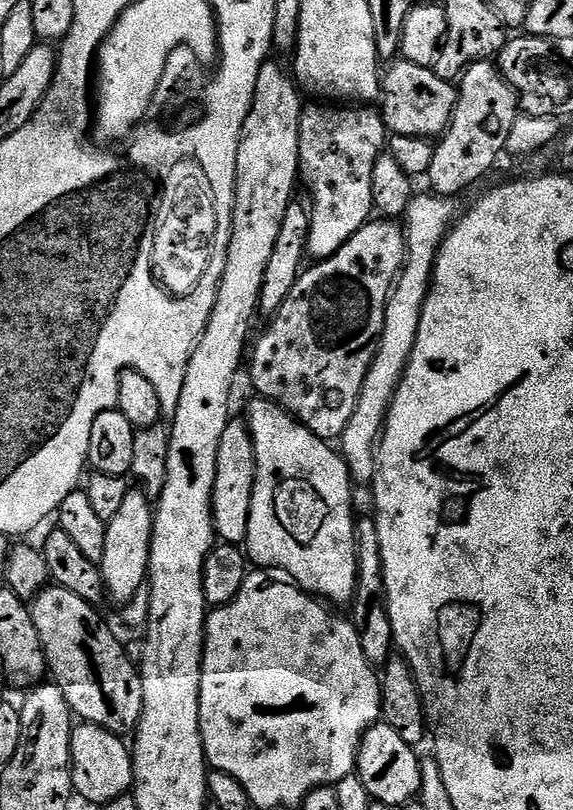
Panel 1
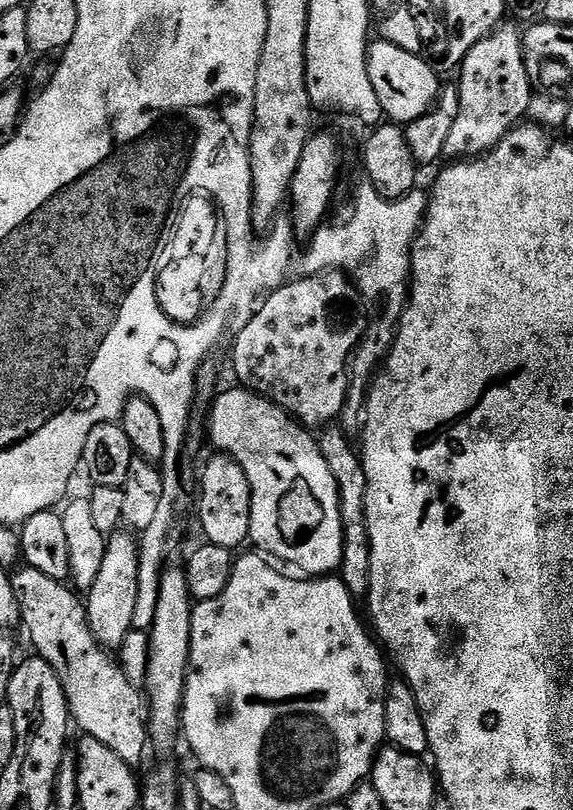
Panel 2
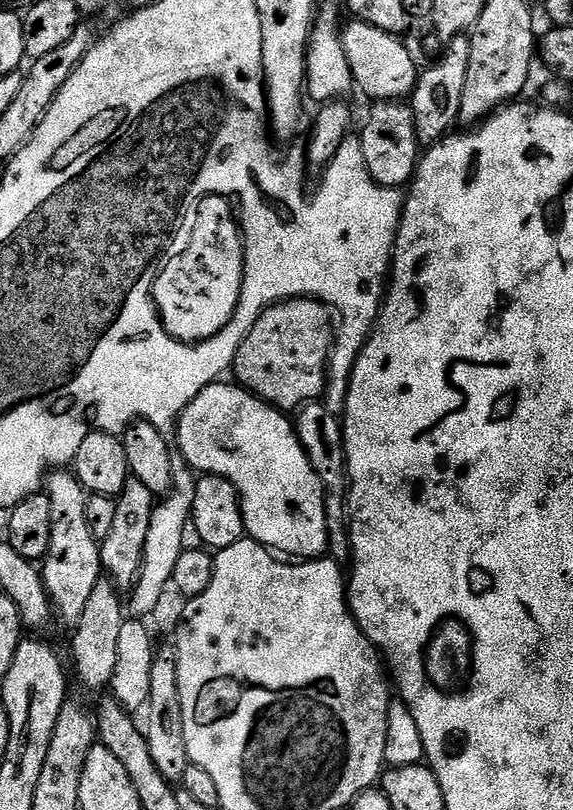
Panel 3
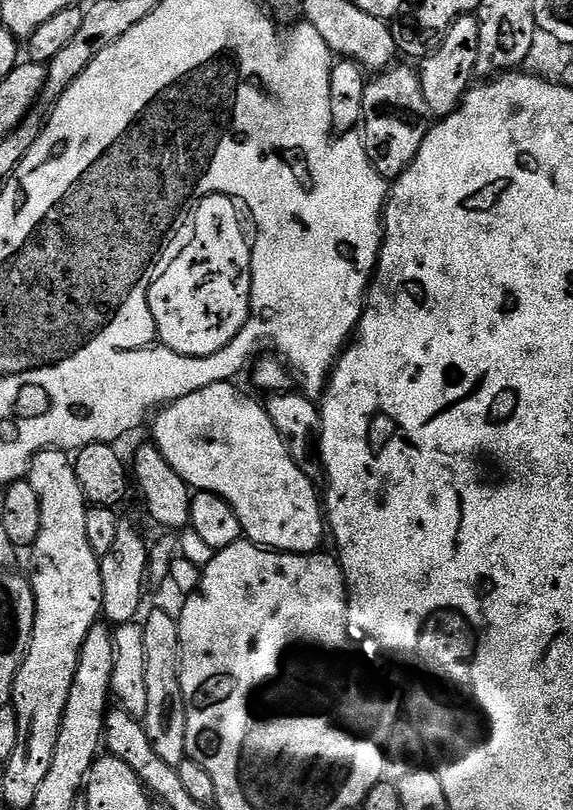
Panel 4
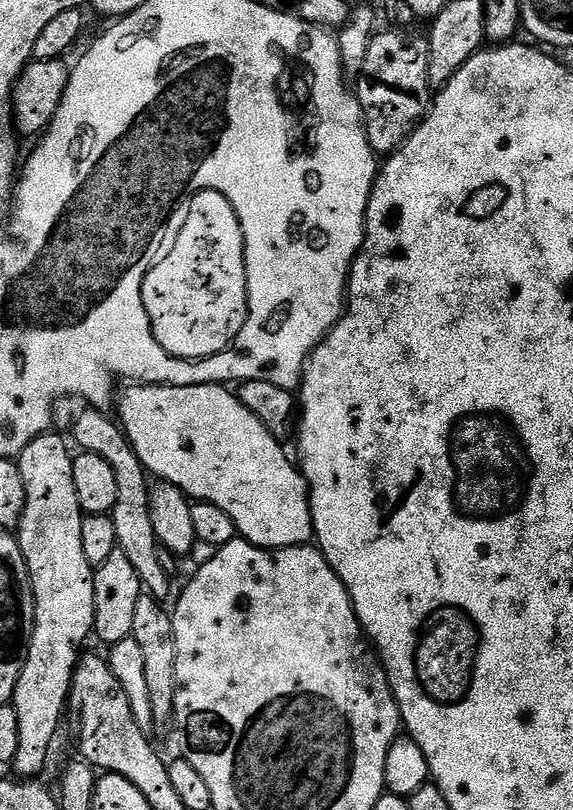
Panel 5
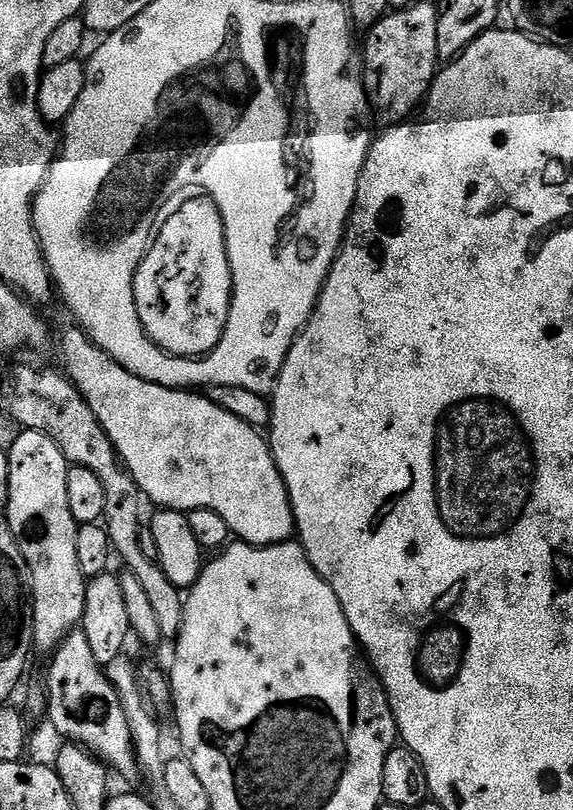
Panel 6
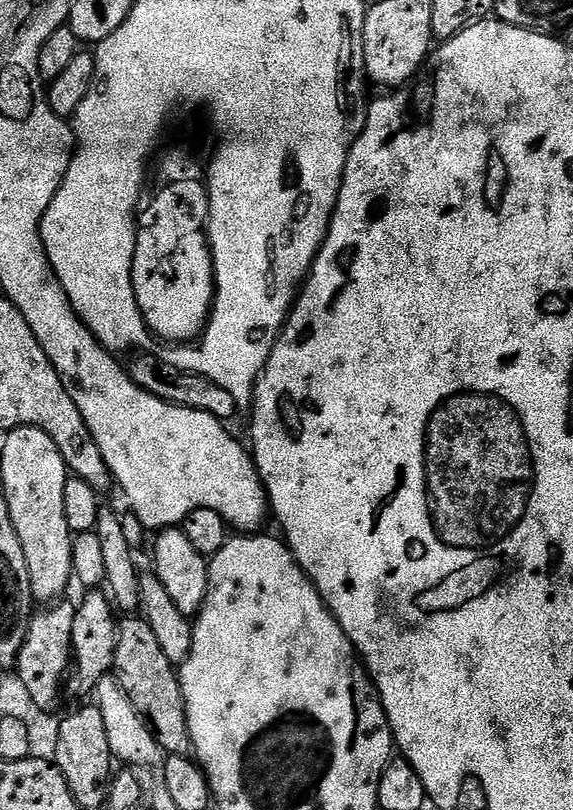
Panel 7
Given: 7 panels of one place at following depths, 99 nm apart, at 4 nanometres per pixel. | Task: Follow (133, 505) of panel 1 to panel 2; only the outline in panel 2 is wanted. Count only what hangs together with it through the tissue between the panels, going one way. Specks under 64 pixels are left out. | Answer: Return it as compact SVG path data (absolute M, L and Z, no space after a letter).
M131 531L113 532L107 537L108 552L102 554L102 570L94 586L86 589L88 625L94 638L109 650L119 650L126 634L133 631L134 605L138 602L138 540Z

